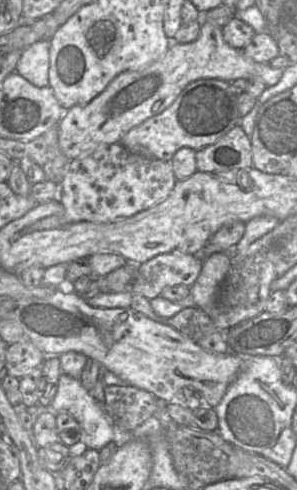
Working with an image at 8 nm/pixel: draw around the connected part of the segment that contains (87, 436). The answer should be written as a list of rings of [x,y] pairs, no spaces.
[[[61,373],[57,393],[49,405],[54,414],[67,412],[81,426],[81,441],[100,451],[112,442],[117,429],[104,410],[104,403],[97,401],[82,386],[79,379]]]

